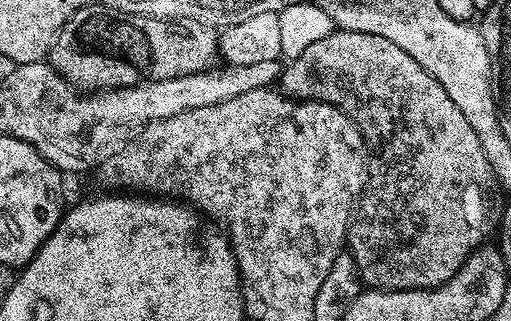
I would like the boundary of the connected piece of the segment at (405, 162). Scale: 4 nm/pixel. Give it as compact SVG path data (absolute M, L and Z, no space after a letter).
M333 29L329 37L321 37L321 41L309 45L305 53L301 53L284 66L277 87L289 99L298 99L305 103L328 103L341 109L341 113L345 113L345 117L349 117L361 133L366 150L369 152L369 166L365 171L362 196L354 208L351 226L347 228L346 246L355 262L360 280L368 288L381 291L420 291L439 287L445 281L449 281L449 277L453 277L453 273L457 273L461 265L465 265L472 251L484 246L486 239L483 238L487 235L487 194L490 193L491 187L493 188L491 166L485 157L485 149L481 149L477 133L473 133L465 117L461 117L453 101L449 101L445 89L441 89L439 82L425 69L421 69L421 65L417 65L417 61L413 61L413 57L409 57L403 49L393 45L391 41L385 41L385 37L377 37L373 33Z

